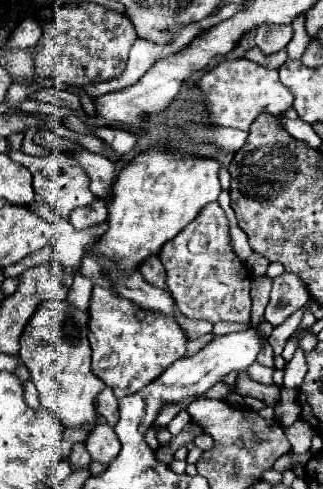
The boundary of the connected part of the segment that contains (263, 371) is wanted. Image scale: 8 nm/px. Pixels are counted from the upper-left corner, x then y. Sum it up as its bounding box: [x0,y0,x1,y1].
[248,362,272,384]

